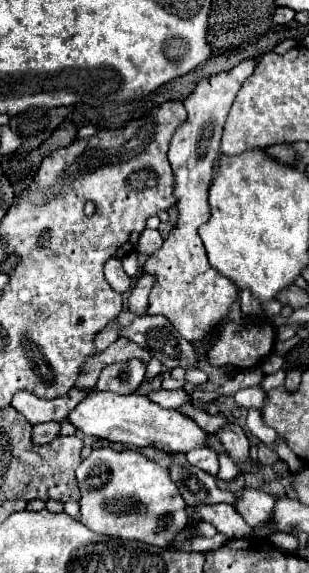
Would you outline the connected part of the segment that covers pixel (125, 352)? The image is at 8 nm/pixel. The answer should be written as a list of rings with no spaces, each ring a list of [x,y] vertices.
[[[118,338],[114,344],[110,344],[100,354],[100,360],[106,366],[116,364],[116,362],[122,362],[126,358],[142,358],[144,362],[150,362],[150,354],[146,354],[138,344],[134,344],[132,340],[126,340],[126,338]]]

